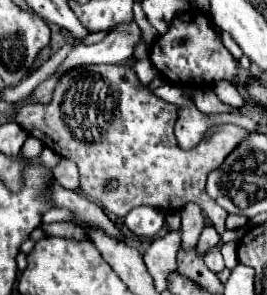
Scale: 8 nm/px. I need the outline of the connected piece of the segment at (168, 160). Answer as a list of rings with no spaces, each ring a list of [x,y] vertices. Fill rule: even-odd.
[[[94,65],[94,67],[88,67],[88,69],[74,69],[74,71],[70,71],[68,75],[62,77],[62,81],[58,83],[58,87],[56,87],[56,91],[54,91],[54,99],[52,99],[50,105],[28,105],[28,107],[20,107],[20,111],[18,111],[18,115],[16,115],[16,123],[18,123],[22,129],[26,129],[32,137],[38,137],[46,147],[50,147],[52,151],[56,151],[60,157],[68,157],[68,159],[72,159],[72,161],[78,165],[78,171],[80,171],[80,191],[82,191],[84,195],[92,197],[94,201],[98,201],[98,203],[100,203],[104,209],[108,209],[110,213],[114,213],[114,215],[118,215],[118,217],[124,217],[130,209],[134,209],[134,207],[138,207],[138,205],[148,205],[148,207],[154,207],[154,209],[160,209],[160,211],[166,211],[166,213],[168,213],[168,211],[180,211],[186,203],[196,203],[196,205],[202,209],[202,213],[204,213],[204,217],[208,219],[208,223],[214,225],[214,229],[216,229],[218,235],[222,237],[222,233],[226,231],[226,217],[228,217],[228,213],[226,213],[216,201],[212,201],[212,199],[206,195],[206,189],[204,189],[204,185],[206,185],[206,175],[208,175],[212,169],[218,169],[218,167],[222,165],[222,161],[228,157],[228,153],[230,153],[230,151],[246,137],[246,133],[250,133],[250,131],[246,131],[246,129],[240,127],[240,125],[222,123],[222,125],[216,125],[214,129],[210,129],[210,131],[204,135],[204,139],[202,139],[194,149],[184,151],[184,149],[180,149],[180,145],[178,145],[178,141],[176,141],[176,137],[174,137],[174,123],[176,123],[176,119],[178,119],[178,107],[176,107],[176,105],[172,105],[172,103],[168,103],[168,101],[158,99],[156,95],[152,95],[148,89],[142,87],[142,83],[136,79],[136,73],[134,73],[130,67],[120,67],[120,65]],[[108,181],[116,181],[118,187],[116,187],[114,191],[106,191]]]

